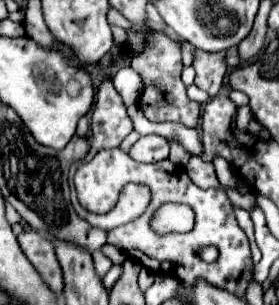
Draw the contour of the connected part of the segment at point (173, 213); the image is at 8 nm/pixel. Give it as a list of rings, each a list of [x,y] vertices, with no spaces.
[[[164,205],[152,219],[158,233],[186,233],[192,229],[194,215],[186,205]]]

